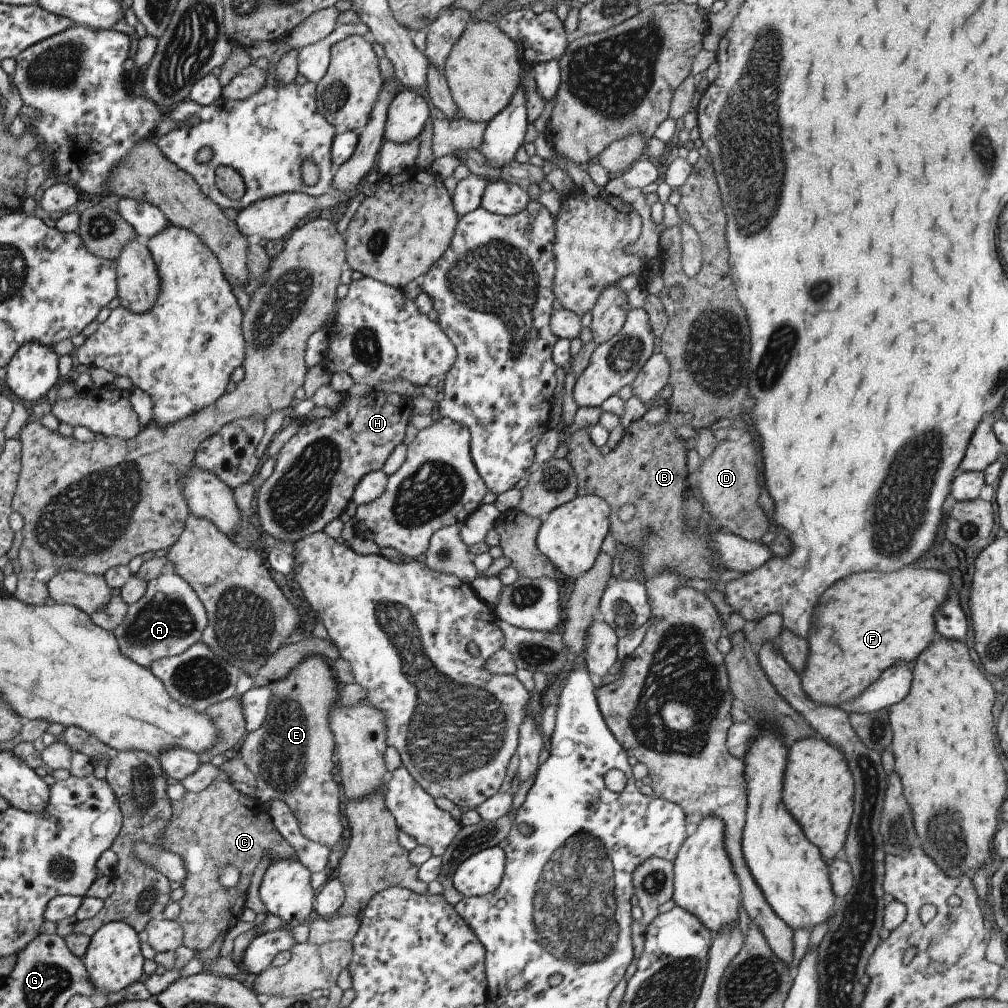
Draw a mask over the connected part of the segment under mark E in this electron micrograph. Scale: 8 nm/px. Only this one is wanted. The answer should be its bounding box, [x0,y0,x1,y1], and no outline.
[236,654,343,847]

